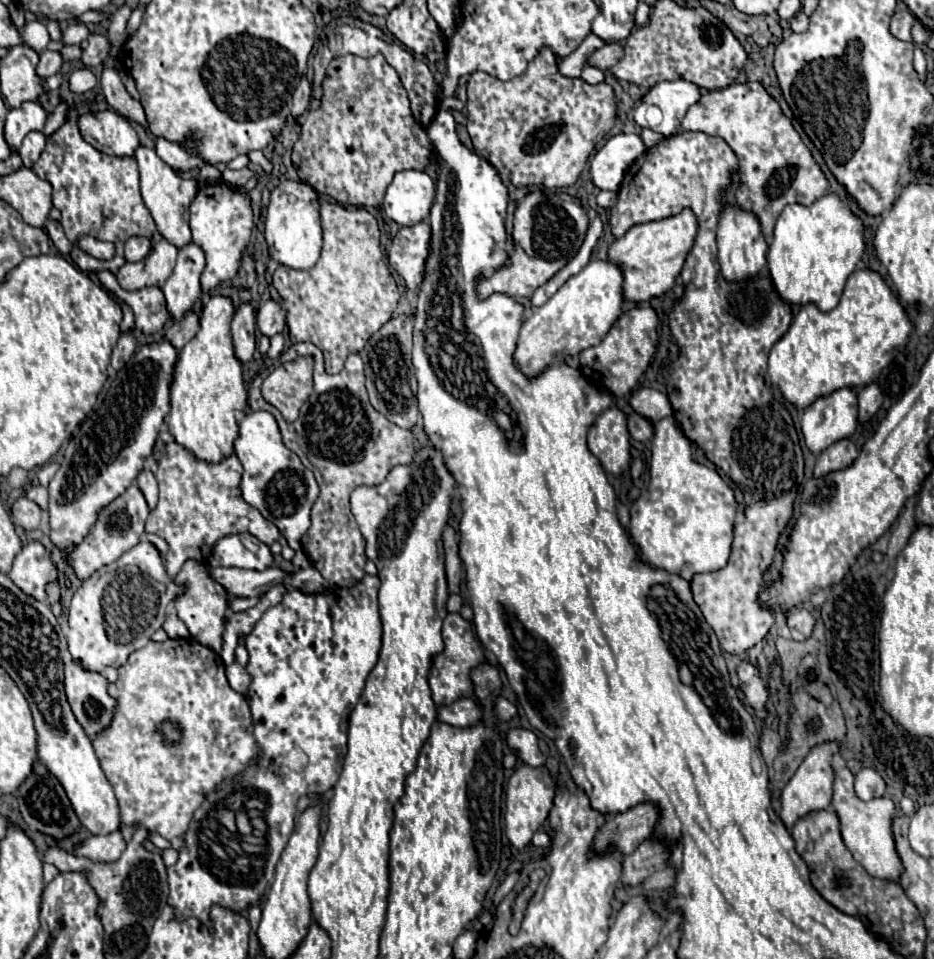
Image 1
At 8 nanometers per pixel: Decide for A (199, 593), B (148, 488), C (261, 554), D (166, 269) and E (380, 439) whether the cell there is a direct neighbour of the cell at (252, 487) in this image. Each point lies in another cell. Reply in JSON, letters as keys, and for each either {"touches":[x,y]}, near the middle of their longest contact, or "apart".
{"A":"apart","B":"apart","C":"apart","D":"apart","E":{"touches":[310,517]}}

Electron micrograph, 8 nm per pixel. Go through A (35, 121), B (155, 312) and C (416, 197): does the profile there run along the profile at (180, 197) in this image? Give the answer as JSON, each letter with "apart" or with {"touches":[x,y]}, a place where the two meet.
{"A":"apart","B":"apart","C":"apart"}

